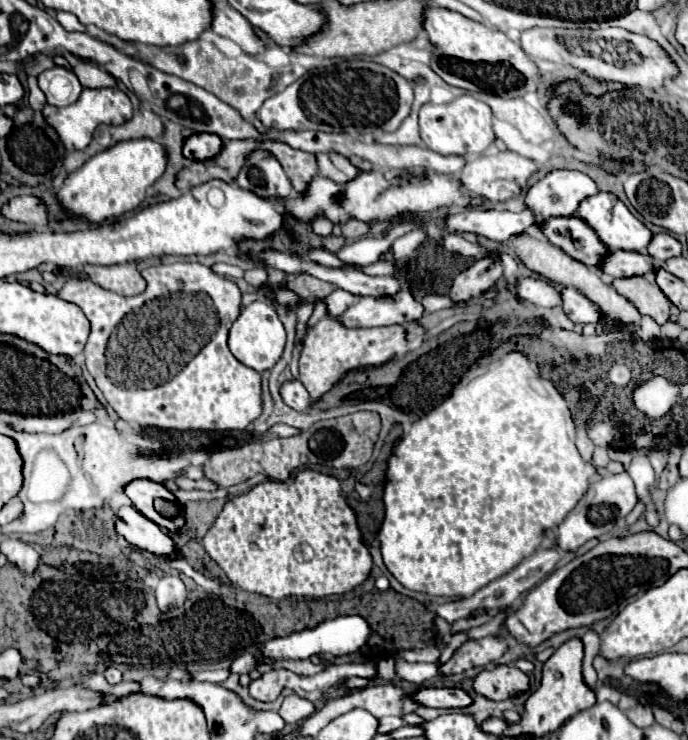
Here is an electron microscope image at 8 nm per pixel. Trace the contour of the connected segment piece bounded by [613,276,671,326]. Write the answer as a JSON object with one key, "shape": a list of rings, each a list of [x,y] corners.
{"shape":[[[631,276],[615,280],[615,290],[625,296],[643,316],[651,316],[659,326],[669,322],[671,302],[655,284],[655,280],[647,280],[649,276]]]}

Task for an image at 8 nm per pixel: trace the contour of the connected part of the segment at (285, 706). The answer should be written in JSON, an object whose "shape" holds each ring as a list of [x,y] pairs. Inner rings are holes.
{"shape":[[[289,694],[285,696],[281,708],[279,708],[279,716],[287,722],[287,724],[297,724],[303,718],[311,716],[315,712],[315,704],[309,700],[299,698],[297,694]]]}

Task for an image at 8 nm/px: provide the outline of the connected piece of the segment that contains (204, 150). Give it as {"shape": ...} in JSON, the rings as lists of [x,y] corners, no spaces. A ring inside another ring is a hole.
{"shape":[[[193,134],[185,140],[183,156],[187,160],[211,160],[215,158],[223,148],[223,142],[215,134]]]}

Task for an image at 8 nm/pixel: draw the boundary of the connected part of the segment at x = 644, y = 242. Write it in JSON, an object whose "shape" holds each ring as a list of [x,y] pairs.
{"shape":[[[599,192],[599,194],[583,200],[577,216],[581,220],[585,220],[591,228],[595,228],[595,232],[599,232],[599,238],[603,240],[603,244],[607,244],[611,250],[643,252],[653,238],[653,232],[643,222],[639,222],[615,194],[609,194],[609,192]]]}

